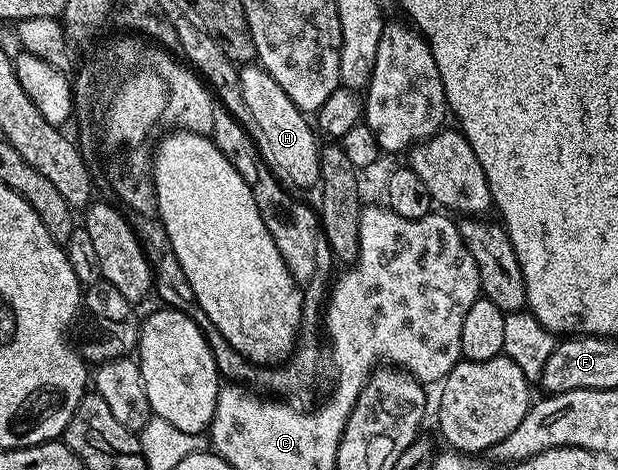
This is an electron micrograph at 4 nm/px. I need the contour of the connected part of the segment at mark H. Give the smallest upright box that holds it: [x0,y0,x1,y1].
[240,63,321,189]

